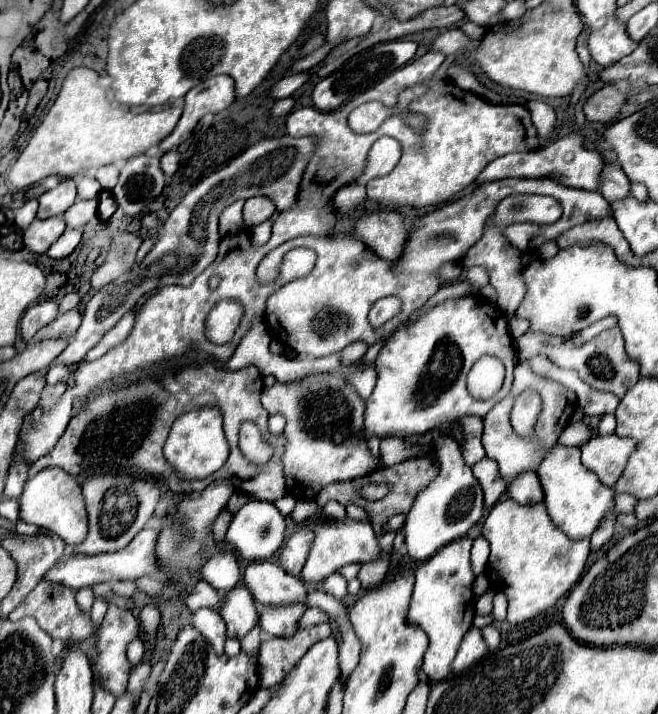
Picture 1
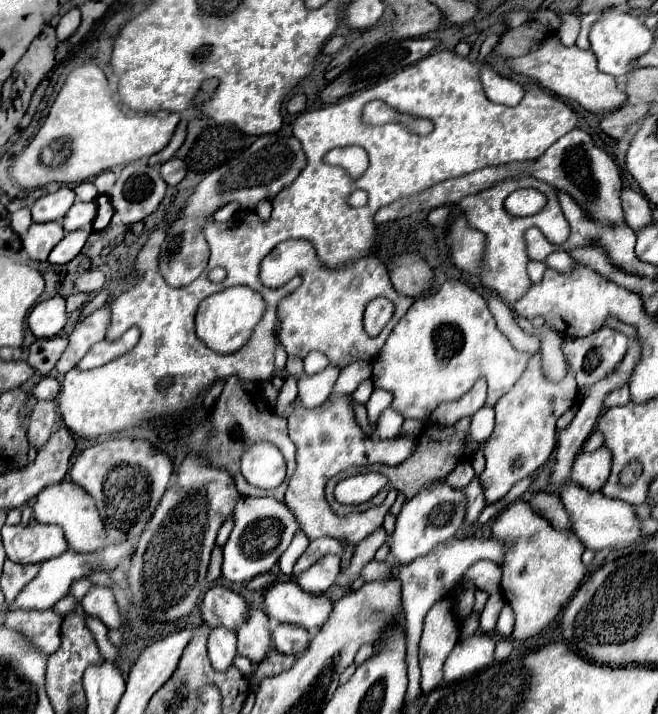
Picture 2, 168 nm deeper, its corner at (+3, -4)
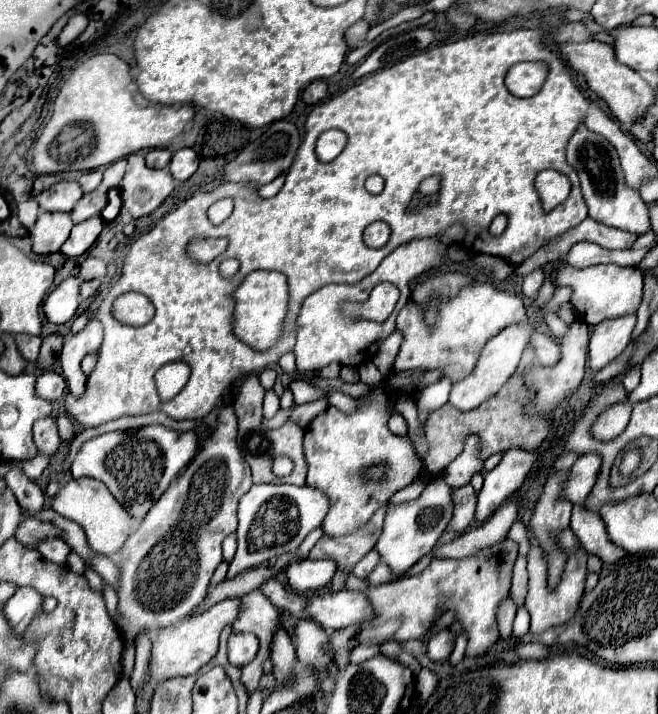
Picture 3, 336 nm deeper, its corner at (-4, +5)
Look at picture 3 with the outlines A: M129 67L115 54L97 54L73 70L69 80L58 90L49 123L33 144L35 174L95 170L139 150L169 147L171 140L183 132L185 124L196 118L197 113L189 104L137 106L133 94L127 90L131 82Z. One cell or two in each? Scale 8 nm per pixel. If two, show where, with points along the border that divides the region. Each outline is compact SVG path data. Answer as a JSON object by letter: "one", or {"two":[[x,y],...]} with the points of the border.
{"A":"one"}

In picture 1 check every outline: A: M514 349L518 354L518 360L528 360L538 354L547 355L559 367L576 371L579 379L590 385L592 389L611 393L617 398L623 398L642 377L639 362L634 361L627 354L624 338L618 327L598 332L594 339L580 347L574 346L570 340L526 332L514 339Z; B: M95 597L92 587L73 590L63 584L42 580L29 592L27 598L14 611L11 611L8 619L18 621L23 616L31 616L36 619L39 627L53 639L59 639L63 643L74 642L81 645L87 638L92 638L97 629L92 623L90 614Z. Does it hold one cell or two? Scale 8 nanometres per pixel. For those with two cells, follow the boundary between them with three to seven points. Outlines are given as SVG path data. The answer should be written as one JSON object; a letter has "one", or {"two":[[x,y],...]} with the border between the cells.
{"A":"one","B":{"two":[[76,590],[74,595],[76,603],[89,612]]}}

